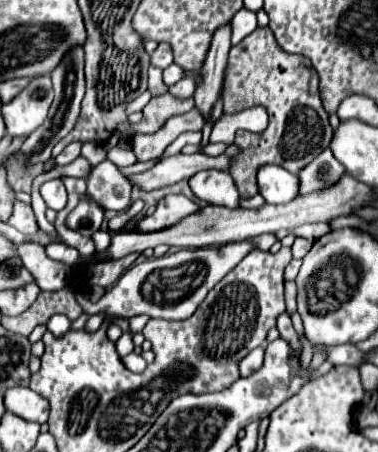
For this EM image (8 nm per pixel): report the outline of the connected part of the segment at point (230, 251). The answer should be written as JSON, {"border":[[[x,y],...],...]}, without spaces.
{"border":[[[232,242],[220,248],[204,248],[204,250],[178,250],[174,254],[166,254],[162,258],[144,260],[134,264],[124,272],[118,284],[108,290],[96,304],[78,294],[78,302],[82,304],[86,314],[104,312],[114,318],[132,318],[138,314],[148,314],[152,318],[166,320],[184,320],[196,312],[206,294],[232,270],[236,264],[256,248],[254,242]]]}

